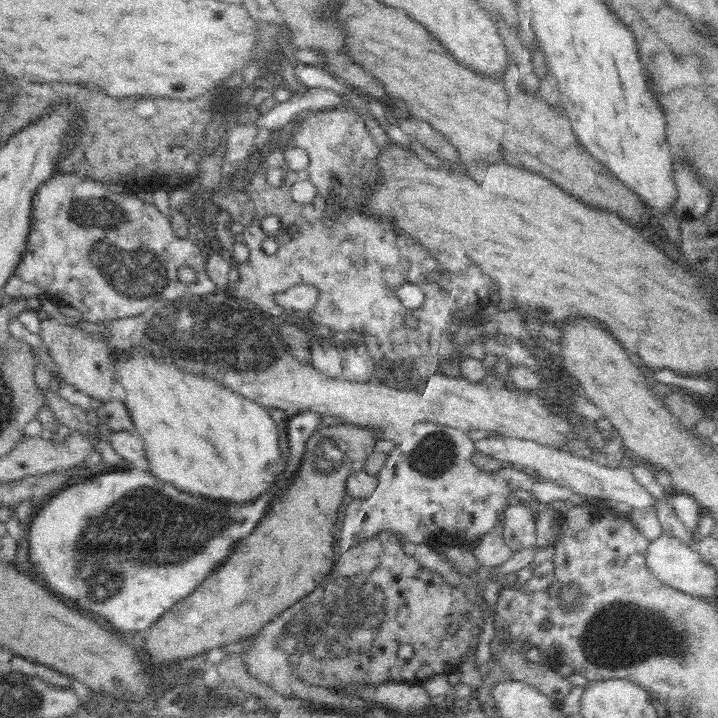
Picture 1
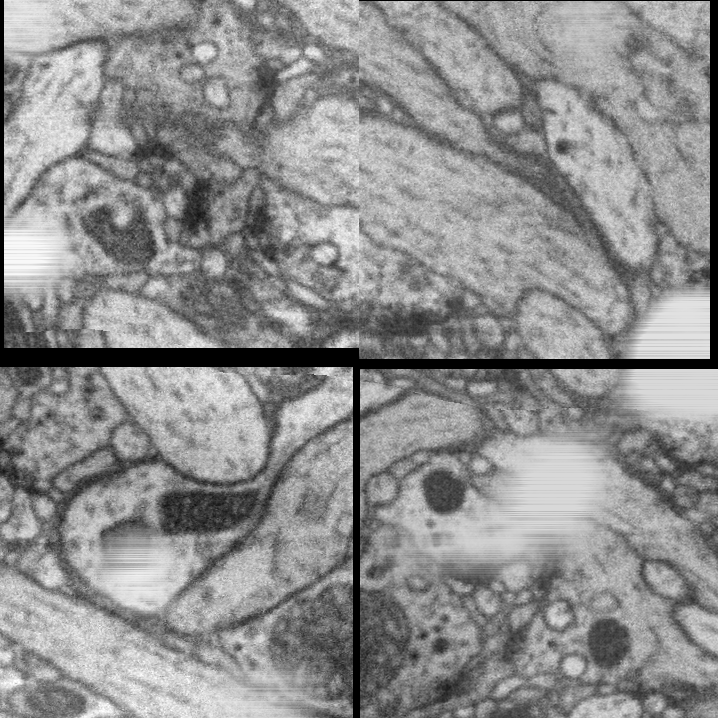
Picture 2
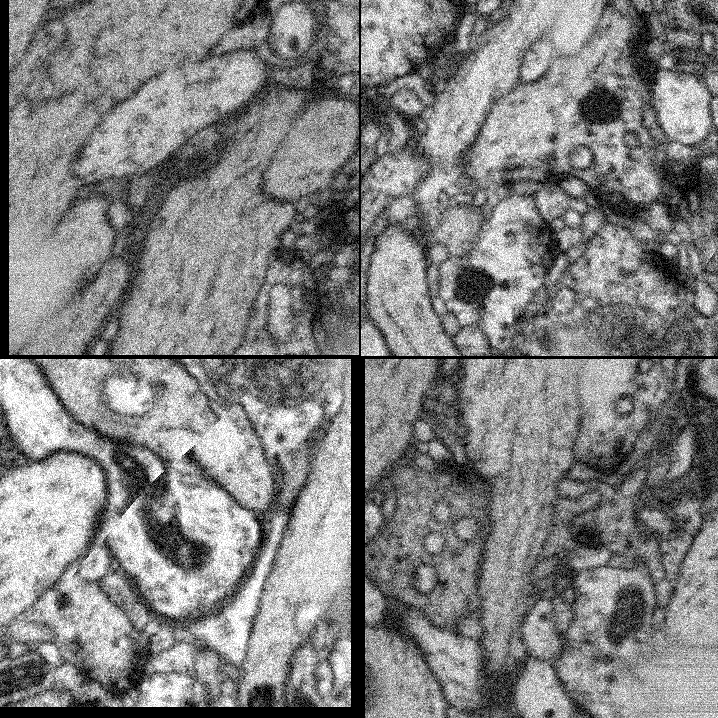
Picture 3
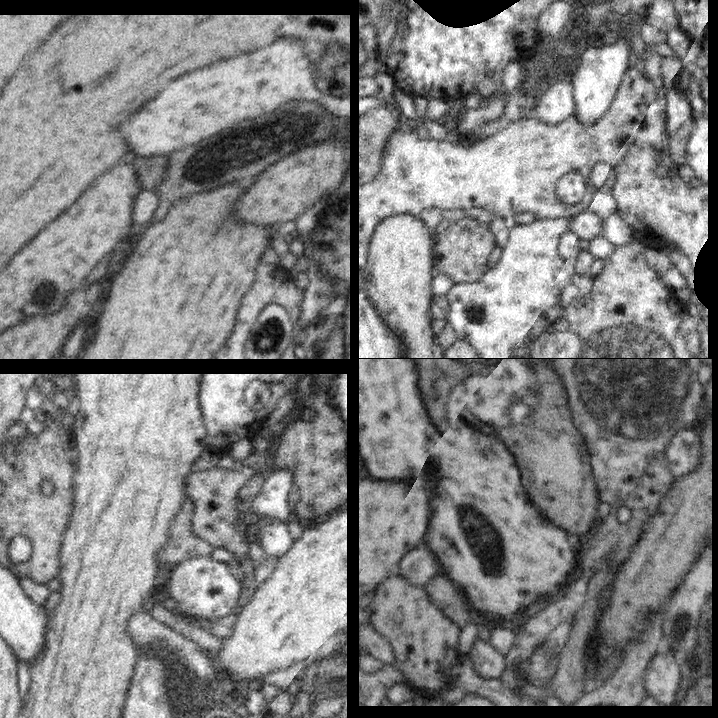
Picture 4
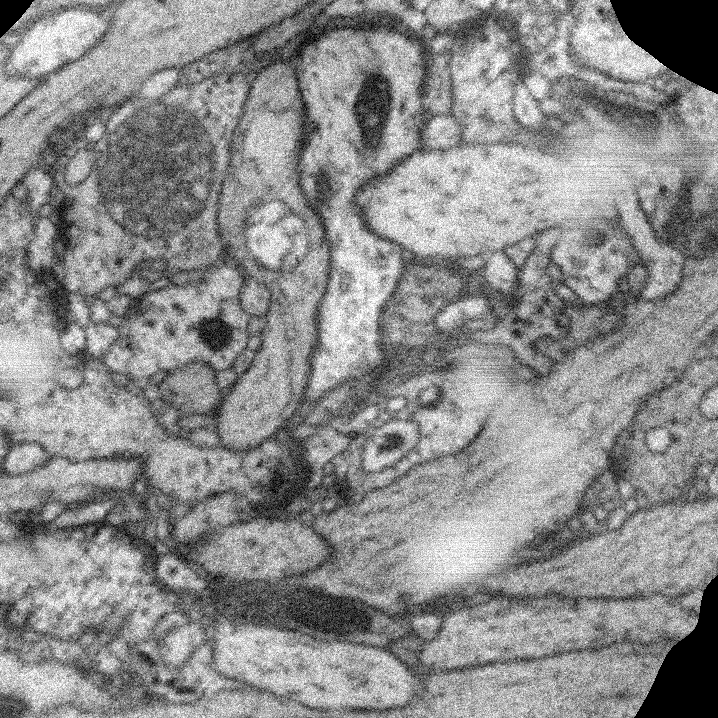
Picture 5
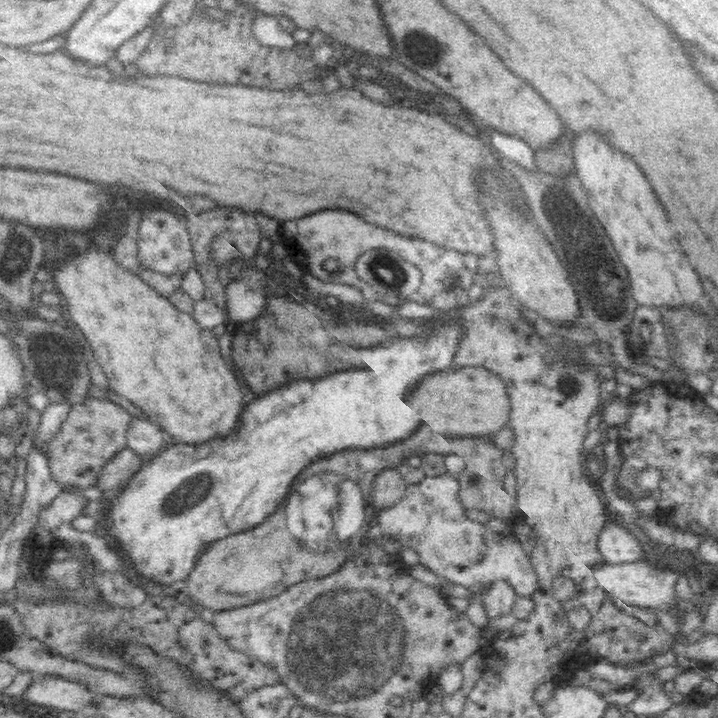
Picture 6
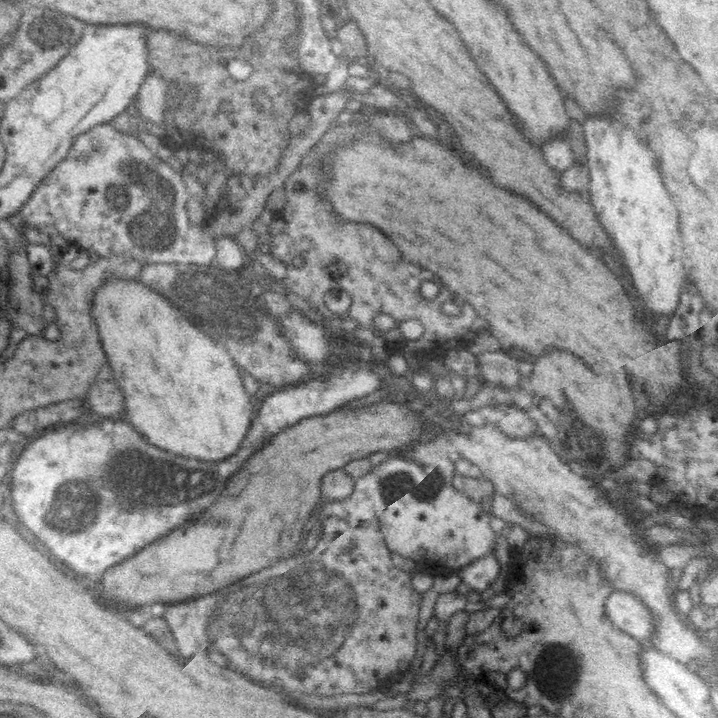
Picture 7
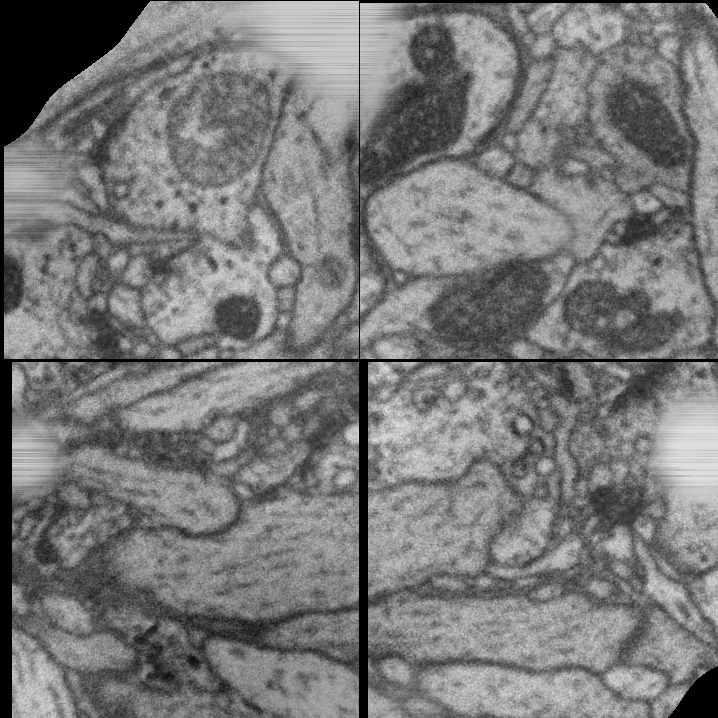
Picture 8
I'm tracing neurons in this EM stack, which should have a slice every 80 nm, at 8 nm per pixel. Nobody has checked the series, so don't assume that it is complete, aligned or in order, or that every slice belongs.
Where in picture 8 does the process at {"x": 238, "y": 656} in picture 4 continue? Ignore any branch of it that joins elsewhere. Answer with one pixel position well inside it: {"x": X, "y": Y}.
{"x": 447, "y": 218}

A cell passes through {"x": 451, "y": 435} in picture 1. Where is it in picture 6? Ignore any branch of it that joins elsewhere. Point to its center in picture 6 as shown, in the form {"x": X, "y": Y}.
{"x": 430, "y": 519}

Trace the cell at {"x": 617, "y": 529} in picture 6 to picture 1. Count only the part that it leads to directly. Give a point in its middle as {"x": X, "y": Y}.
{"x": 674, "y": 563}

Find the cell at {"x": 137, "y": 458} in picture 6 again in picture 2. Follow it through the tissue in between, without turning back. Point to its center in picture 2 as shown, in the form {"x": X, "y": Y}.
{"x": 99, "y": 464}

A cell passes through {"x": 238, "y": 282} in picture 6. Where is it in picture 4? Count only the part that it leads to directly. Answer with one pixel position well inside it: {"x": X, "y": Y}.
{"x": 273, "y": 502}

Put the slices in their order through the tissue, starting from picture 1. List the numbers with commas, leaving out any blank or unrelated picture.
1, 8, 7, 2, 3, 5, 4, 6

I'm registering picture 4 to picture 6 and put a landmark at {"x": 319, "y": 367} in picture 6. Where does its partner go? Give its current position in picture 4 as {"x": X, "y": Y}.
{"x": 335, "y": 435}

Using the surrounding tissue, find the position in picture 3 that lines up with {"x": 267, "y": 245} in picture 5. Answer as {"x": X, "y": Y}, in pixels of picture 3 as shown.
{"x": 128, "y": 379}

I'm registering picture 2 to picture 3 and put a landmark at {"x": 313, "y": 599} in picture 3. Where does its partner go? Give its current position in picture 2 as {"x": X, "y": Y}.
{"x": 76, "y": 658}

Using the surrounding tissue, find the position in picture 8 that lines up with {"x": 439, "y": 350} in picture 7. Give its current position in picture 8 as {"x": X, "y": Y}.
{"x": 322, "y": 441}

